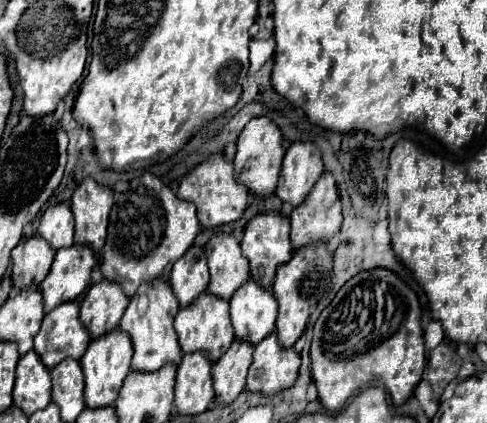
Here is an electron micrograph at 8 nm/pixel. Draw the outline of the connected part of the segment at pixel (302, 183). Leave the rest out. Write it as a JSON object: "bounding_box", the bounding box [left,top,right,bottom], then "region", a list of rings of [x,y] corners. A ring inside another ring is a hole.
{"bounding_box":[276,141,324,207],"region":[[[296,141],[284,155],[276,195],[296,207],[304,201],[320,173],[324,173],[320,149],[312,141]]]}

